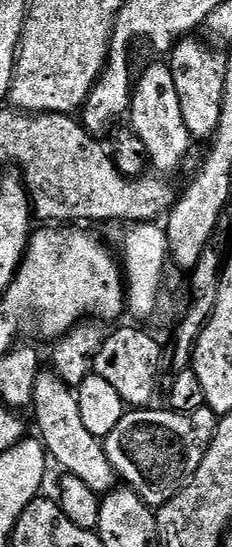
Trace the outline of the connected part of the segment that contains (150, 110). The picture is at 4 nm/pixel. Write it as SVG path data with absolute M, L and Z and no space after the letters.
M156 60L144 71L139 71L132 87L132 105L130 107L130 129L142 144L146 144L148 161L153 171L164 176L172 176L184 162L188 149L194 146L194 139L182 120L182 104L178 104L178 88L174 88L172 67L167 61Z

